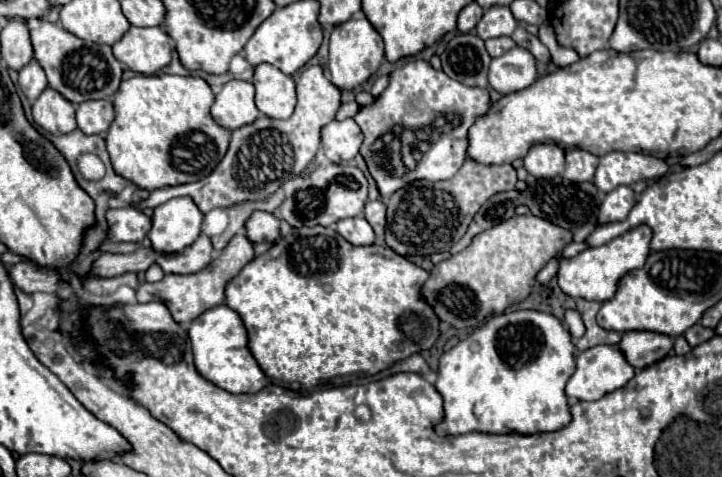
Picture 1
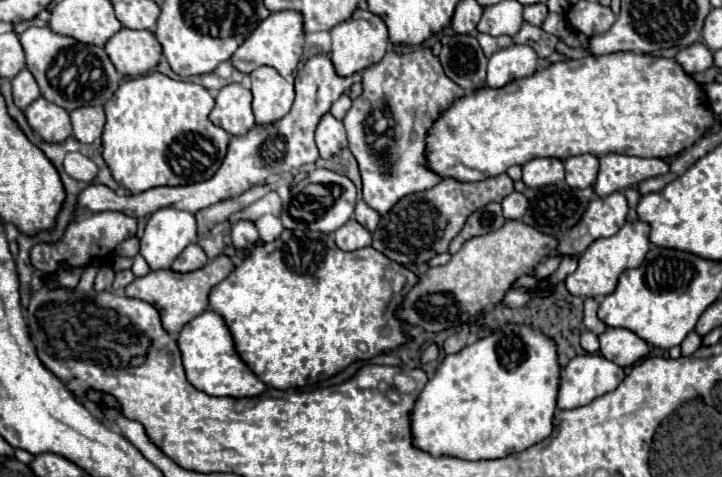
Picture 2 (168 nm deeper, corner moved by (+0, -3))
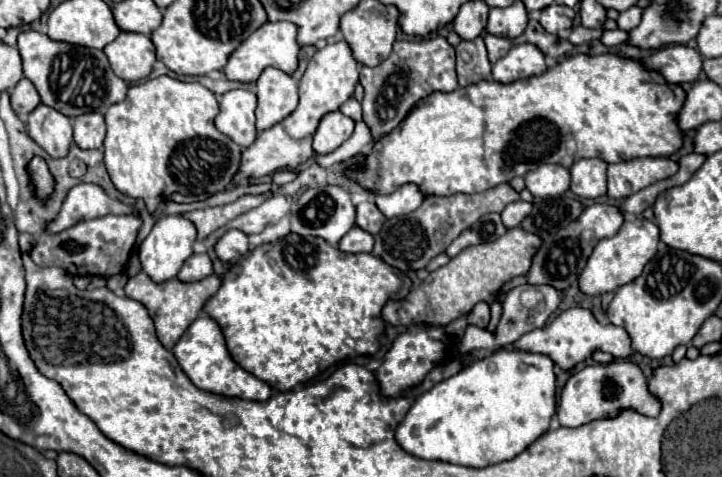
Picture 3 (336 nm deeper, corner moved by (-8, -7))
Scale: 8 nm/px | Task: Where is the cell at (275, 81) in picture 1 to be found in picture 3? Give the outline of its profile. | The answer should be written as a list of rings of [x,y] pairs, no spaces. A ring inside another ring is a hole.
[[[266,67],[256,81],[258,85],[258,109],[256,109],[256,129],[264,131],[288,117],[298,105],[298,85],[296,81],[274,67]]]

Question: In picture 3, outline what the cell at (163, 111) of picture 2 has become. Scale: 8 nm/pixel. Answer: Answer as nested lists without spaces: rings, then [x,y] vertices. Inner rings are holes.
[[[162,75],[132,85],[126,99],[108,107],[106,111],[108,133],[104,139],[104,165],[116,189],[128,197],[142,199],[150,211],[156,211],[162,205],[164,197],[172,193],[202,195],[226,189],[226,185],[240,169],[242,149],[214,127],[216,115],[216,95],[198,81],[178,81]]]

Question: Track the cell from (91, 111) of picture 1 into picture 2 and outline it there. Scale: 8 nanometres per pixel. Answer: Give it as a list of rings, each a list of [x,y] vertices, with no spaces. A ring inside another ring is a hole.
[[[78,107],[76,111],[70,113],[72,119],[72,135],[80,141],[80,143],[92,143],[96,141],[102,131],[104,131],[104,123],[106,123],[106,115],[102,107]]]

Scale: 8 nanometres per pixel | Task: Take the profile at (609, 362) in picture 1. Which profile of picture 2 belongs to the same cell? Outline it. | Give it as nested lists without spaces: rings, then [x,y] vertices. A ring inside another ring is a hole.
[[[598,353],[574,357],[562,373],[558,407],[576,409],[614,391],[624,381],[624,369]]]

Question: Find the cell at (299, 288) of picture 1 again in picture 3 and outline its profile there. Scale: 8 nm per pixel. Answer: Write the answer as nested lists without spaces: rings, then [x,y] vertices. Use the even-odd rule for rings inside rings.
[[[288,233],[286,237],[282,237],[276,243],[262,243],[260,247],[256,247],[250,255],[246,255],[242,261],[234,263],[224,275],[222,275],[222,285],[220,289],[204,303],[204,313],[214,319],[220,329],[222,335],[226,339],[226,347],[230,357],[246,371],[250,371],[252,375],[256,375],[258,379],[266,381],[272,389],[276,391],[290,391],[294,389],[298,383],[308,383],[310,379],[314,379],[316,375],[324,373],[328,367],[346,361],[346,359],[354,359],[356,355],[366,355],[366,353],[376,353],[378,349],[378,337],[384,333],[384,323],[380,317],[380,311],[384,307],[384,303],[390,299],[390,295],[394,295],[400,289],[400,279],[396,275],[396,271],[392,267],[388,267],[384,261],[380,261],[378,257],[374,257],[372,253],[358,253],[358,255],[350,255],[340,251],[338,247],[332,247],[330,243],[326,243],[320,237],[300,237],[296,233]]]

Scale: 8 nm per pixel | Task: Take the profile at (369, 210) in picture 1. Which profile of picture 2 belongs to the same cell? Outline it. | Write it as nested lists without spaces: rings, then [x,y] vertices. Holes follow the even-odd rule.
[[[358,201],[356,205],[356,211],[354,211],[354,217],[360,225],[364,225],[368,231],[376,231],[378,227],[378,221],[380,221],[380,213],[376,209],[372,209],[368,203],[364,201]]]

